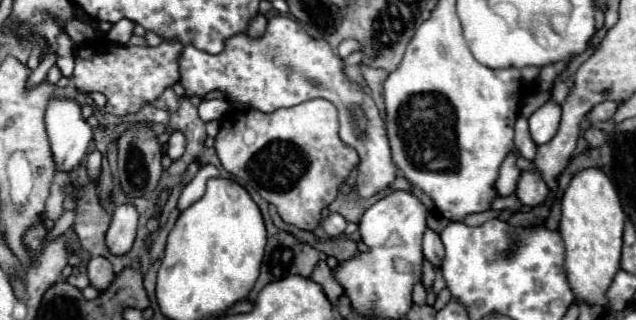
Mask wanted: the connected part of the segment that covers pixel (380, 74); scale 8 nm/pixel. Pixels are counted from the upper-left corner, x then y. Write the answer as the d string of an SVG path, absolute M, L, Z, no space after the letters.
M359 65L359 69L361 69L361 73L363 73L363 77L365 77L365 81L367 81L369 89L371 89L373 101L377 103L381 115L385 117L385 111L383 111L383 83L385 83L385 79L387 79L389 73L381 71L377 67L365 67L365 65Z

